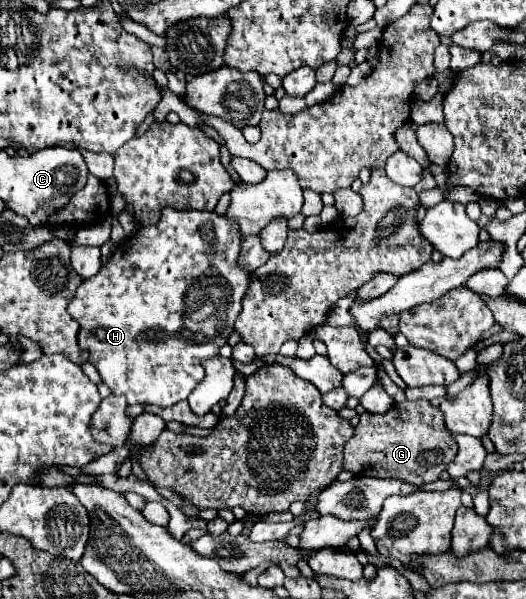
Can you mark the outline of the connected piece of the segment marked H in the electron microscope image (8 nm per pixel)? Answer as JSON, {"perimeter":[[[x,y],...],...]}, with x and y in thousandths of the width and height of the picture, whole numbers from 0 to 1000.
{"perimeter":[[[308,351],[297,377],[270,377],[243,397],[179,464],[163,464],[144,484],[129,521],[152,541],[148,571],[171,588],[171,608],[190,621],[213,658],[236,658],[243,674],[327,678],[354,668],[384,638],[384,598],[414,591],[445,554],[456,504],[475,477],[475,454],[452,444],[460,391],[437,364],[380,351]]]}

